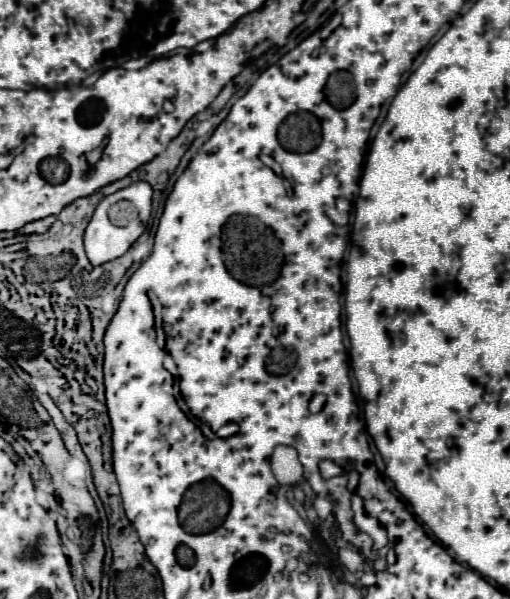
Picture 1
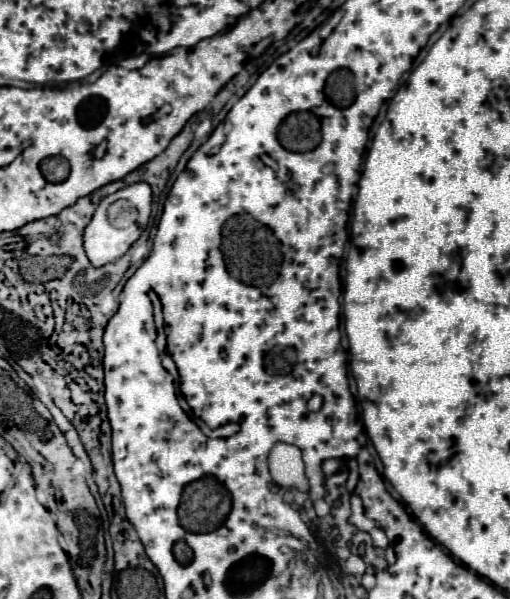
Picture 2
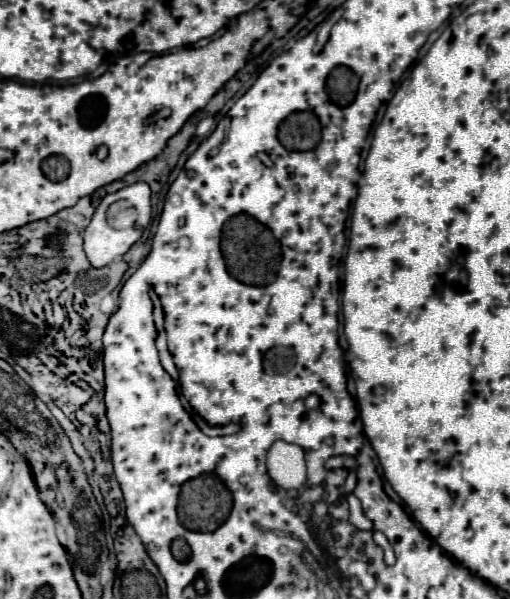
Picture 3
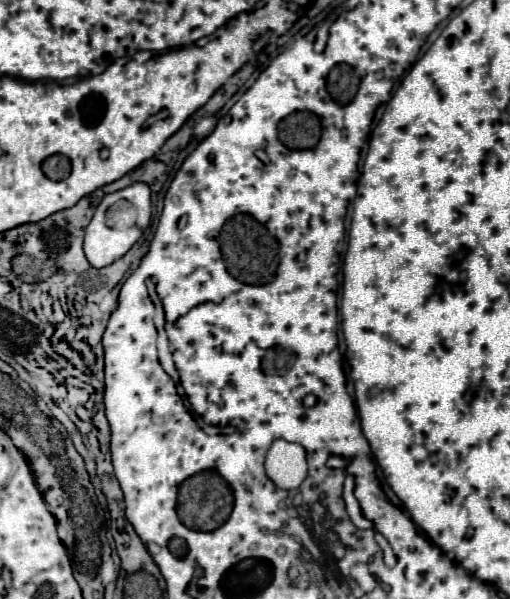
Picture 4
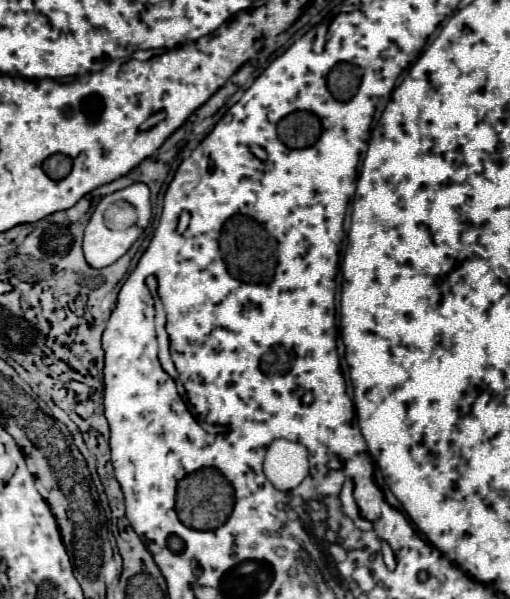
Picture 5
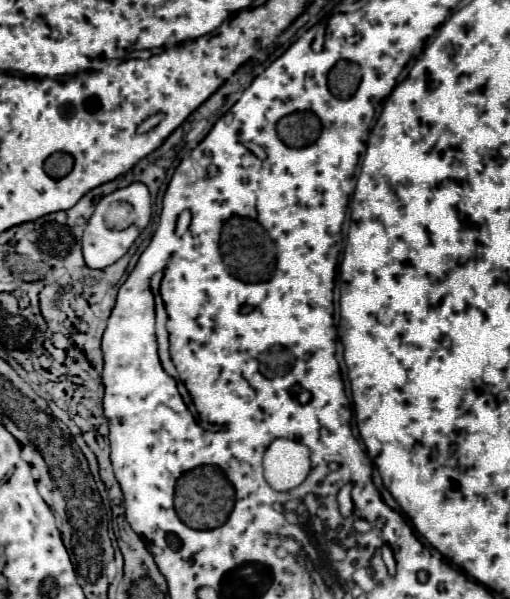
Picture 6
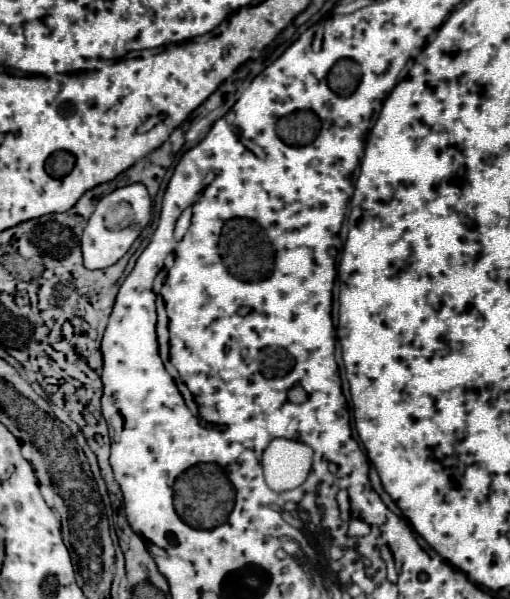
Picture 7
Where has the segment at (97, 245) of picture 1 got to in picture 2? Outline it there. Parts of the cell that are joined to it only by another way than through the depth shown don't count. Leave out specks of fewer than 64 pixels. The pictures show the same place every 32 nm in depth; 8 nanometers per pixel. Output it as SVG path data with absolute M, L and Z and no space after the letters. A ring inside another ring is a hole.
M146 182L130 184L110 196L106 196L98 204L90 224L84 230L84 250L86 250L86 256L92 262L92 266L104 266L104 264L114 262L120 256L124 256L128 252L128 248L140 238L142 230L146 228L150 210L152 210L152 190Z

